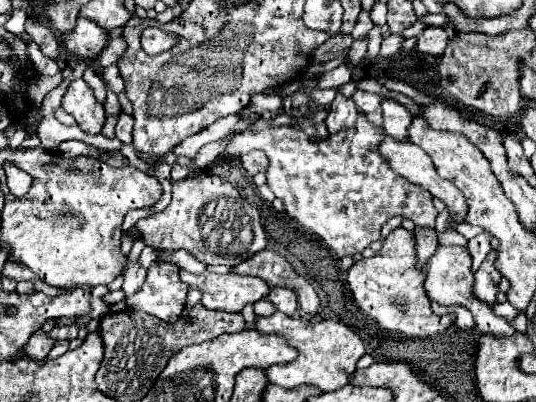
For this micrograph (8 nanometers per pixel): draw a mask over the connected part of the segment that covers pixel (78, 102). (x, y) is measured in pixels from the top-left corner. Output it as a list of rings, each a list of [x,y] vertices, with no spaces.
[[[85,80],[71,82],[63,96],[63,108],[77,120],[79,128],[87,134],[99,134],[105,124],[105,108],[93,96],[93,90]]]

